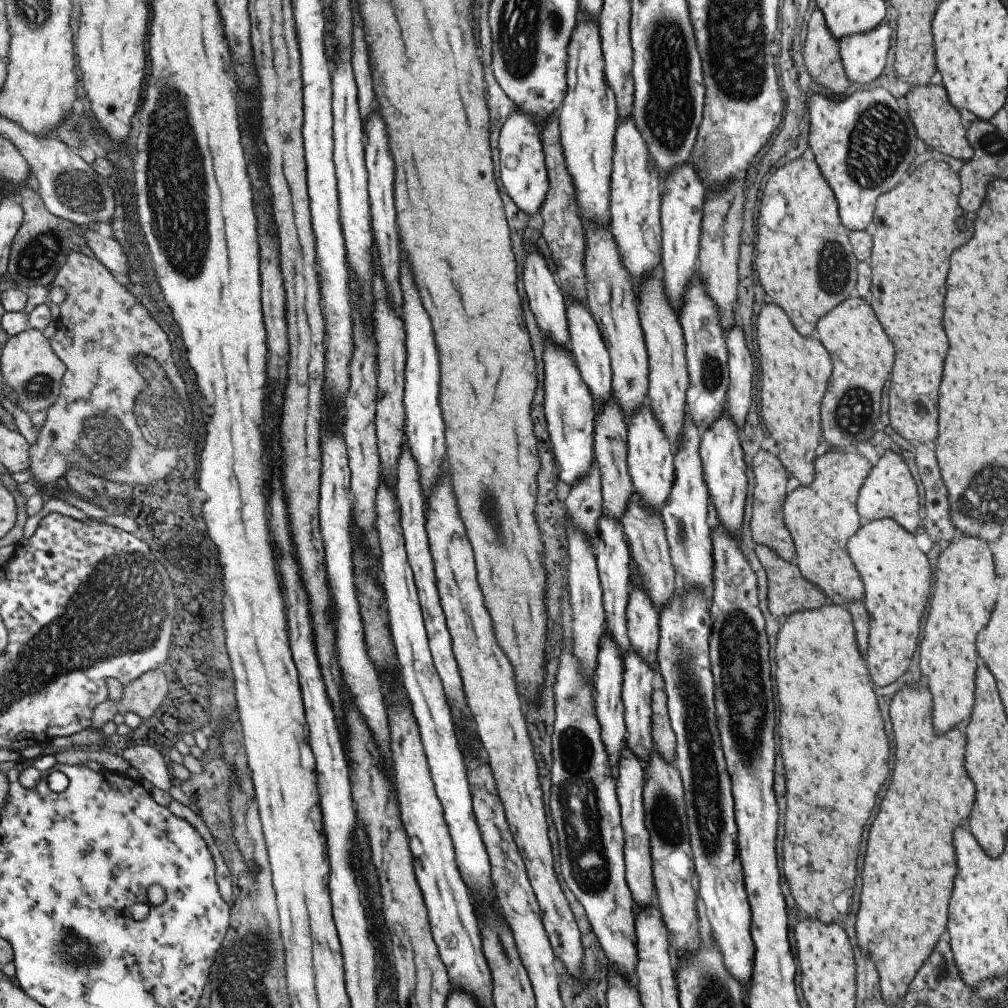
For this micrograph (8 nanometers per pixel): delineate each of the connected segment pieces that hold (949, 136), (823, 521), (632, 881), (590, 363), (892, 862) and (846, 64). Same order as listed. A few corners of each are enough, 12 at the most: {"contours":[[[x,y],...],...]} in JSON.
{"contours":[[[942,85],[909,87],[907,114],[928,149],[970,161]],[[855,450],[814,459],[782,521],[801,576],[829,603],[862,602],[846,551],[871,465]],[[623,747],[614,769],[624,877],[635,907],[657,906],[644,823],[644,764]],[[563,296],[567,348],[594,408],[611,396],[610,358],[588,307]],[[930,692],[889,703],[901,762],[855,923],[887,1007],[945,930],[973,784]],[[887,24],[838,40],[848,81],[881,74],[889,50]]]}

